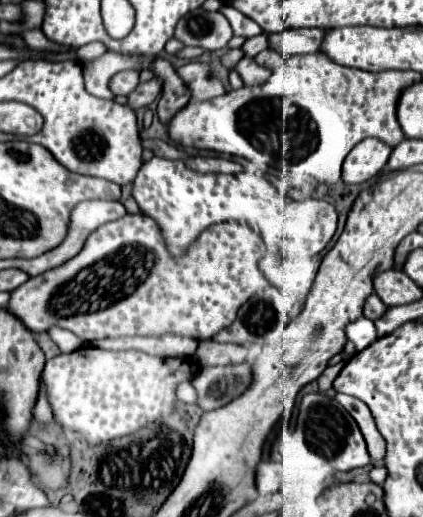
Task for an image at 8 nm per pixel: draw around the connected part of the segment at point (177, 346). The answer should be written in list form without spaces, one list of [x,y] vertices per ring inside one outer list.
[[[173,334],[161,338],[113,338],[113,340],[97,340],[93,346],[107,350],[141,350],[145,354],[163,356],[163,358],[191,358],[197,350],[197,340],[179,338]]]

